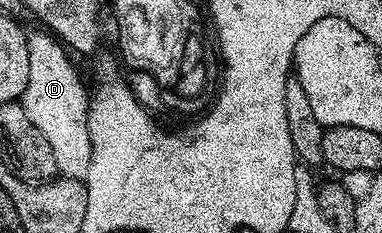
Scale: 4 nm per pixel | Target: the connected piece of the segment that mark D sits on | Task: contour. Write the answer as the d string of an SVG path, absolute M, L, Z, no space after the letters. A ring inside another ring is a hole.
M50 31L31 32L27 37L29 46L29 82L25 86L21 103L33 126L53 149L57 158L57 173L69 180L86 181L91 161L89 142L88 89L83 89L83 80L71 62L68 49ZM68 56L68 57L67 57Z

